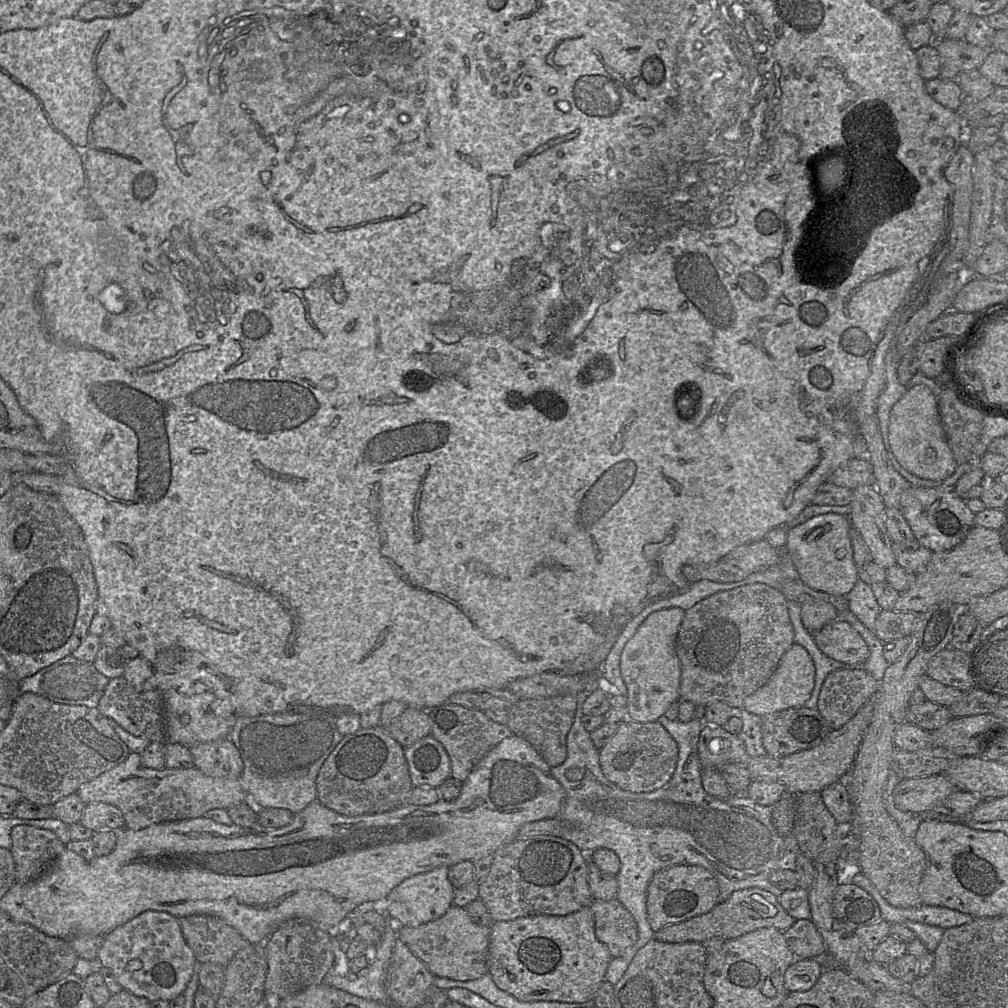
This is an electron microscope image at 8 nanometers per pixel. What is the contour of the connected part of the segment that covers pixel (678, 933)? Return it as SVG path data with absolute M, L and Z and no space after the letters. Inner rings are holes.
M746 888L733 892L726 901L718 903L705 914L662 928L655 933L654 938L666 943L703 943L713 937L730 940L760 928L774 927L785 931L795 921L772 893L760 888Z

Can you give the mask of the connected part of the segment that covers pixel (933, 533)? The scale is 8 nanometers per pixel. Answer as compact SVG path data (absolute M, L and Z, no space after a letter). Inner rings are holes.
M914 487L905 490L900 498L899 510L920 545L931 552L943 552L960 544L975 526L975 514L967 507L954 488Z

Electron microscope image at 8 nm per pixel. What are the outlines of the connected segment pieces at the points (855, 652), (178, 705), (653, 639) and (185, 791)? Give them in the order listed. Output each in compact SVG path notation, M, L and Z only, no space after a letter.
M843 619L828 623L812 636L826 656L846 666L861 666L869 656L861 635Z
M176 689L163 692L164 715L165 715L165 743L178 743L188 748L205 742L212 742L227 738L237 720L234 714L217 716L212 712L211 704L215 701L215 695L210 691L194 695L182 695Z
M673 607L673 608L668 608L668 609L663 609L656 611L652 614L650 614L638 627L637 631L635 634L626 642L620 656L620 673L621 677L623 679L623 682L626 686L626 718L628 720L636 721L636 722L642 722L642 723L647 723L647 722L654 722L657 721L657 719L664 715L666 709L669 707L669 705L673 702L678 701L679 699L679 689L680 689L680 679L681 679L681 667L680 667L680 662L678 660L678 657L675 652L675 642L676 642L676 637L677 633L680 627L680 624L683 620L685 611L682 610L681 608Z
M131 752L127 759L98 777L84 783L76 791L87 805L90 803L107 803L119 808L125 819L125 828L141 830L150 825L202 817L212 809L228 809L244 802L247 793L240 779L213 778L205 775L196 767L187 769L153 769L142 764L142 755Z

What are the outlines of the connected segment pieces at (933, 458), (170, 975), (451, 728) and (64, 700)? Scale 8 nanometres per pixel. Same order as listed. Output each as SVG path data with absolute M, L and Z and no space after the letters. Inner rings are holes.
M924 384L907 389L892 407L888 441L891 452L899 464L921 479L943 481L958 465L941 423L936 397Z
M154 910L139 914L107 934L99 950L98 959L103 967L112 970L115 979L124 990L135 996L144 997L149 1002L155 1000L166 1000L169 1002L175 997L182 995L192 977L196 964L196 958L183 937L178 918L169 913ZM131 960L141 961L142 967L135 971L127 970L127 964Z
M445 702L427 710L429 713L430 734L445 748L451 763L451 777L463 782L475 765L503 739L510 737L512 732L507 724L496 723L483 711L469 709L460 705Z
M69 655L39 670L34 675L20 680L19 686L21 693L34 693L54 703L95 708L109 681L109 678L95 668L93 662L79 660Z

